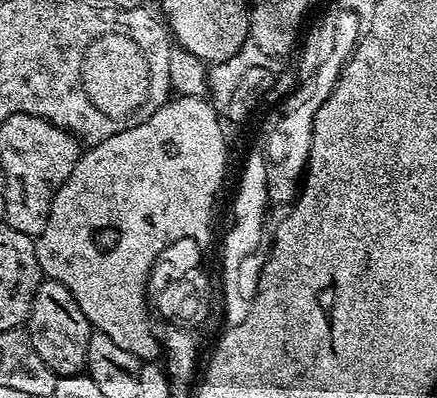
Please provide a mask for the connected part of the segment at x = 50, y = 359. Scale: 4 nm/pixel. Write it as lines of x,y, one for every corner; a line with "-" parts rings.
42,280
41,286
35,291
35,299
27,322
27,332
35,351
39,351
39,359
43,359
47,367
51,367
54,373
63,377
80,374
85,369
87,347
91,343
91,335
94,331
87,315
83,315
79,303
75,303
71,291
67,291
63,283

